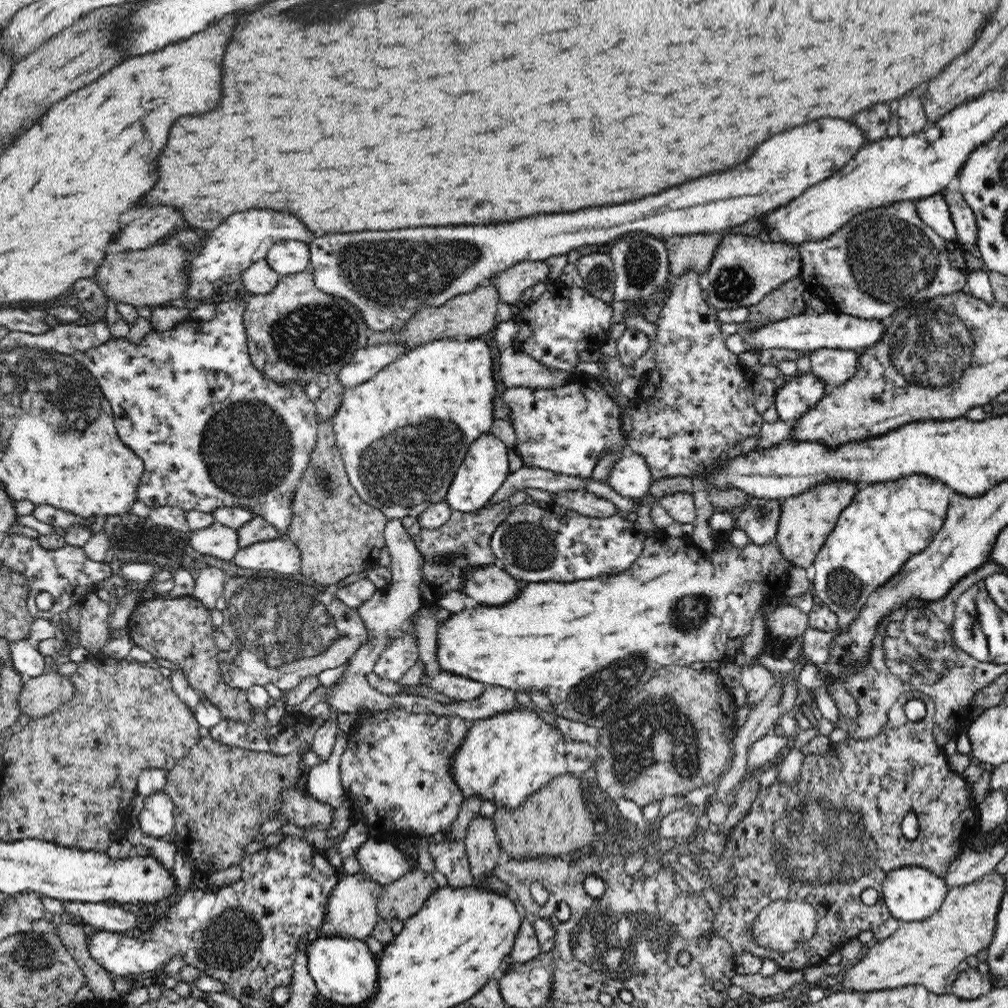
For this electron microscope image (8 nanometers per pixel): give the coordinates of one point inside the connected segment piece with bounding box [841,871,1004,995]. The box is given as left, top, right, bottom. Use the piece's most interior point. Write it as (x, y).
(925, 953)

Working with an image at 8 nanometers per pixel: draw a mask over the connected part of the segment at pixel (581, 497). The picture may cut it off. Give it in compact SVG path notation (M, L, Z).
M566 490L556 492L553 504L576 511L584 516L594 518L610 518L618 514L618 507L608 500L587 490Z

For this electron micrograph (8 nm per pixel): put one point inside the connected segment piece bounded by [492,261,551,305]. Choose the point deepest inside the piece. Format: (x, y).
(511, 284)

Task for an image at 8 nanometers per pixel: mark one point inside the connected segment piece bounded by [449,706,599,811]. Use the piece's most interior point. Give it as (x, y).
(505, 758)

